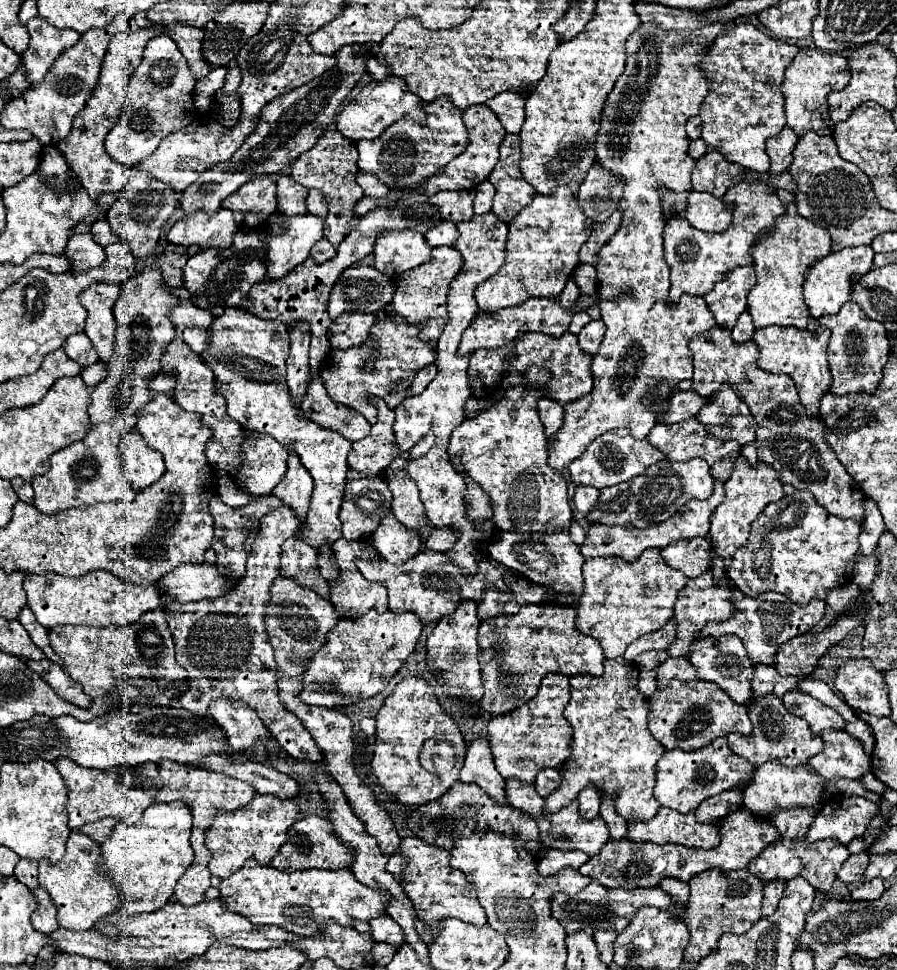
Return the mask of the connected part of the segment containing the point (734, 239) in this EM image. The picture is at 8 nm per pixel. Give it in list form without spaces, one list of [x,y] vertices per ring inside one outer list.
[[[786,127],[777,137],[768,139],[768,155],[772,161],[772,167],[764,175],[756,173],[742,173],[742,181],[730,187],[722,201],[732,205],[732,223],[722,233],[704,233],[694,229],[684,217],[674,217],[666,221],[664,227],[664,251],[666,251],[666,263],[670,267],[670,303],[678,303],[680,295],[698,295],[704,297],[714,289],[714,283],[722,281],[726,273],[730,273],[734,267],[752,265],[750,249],[760,233],[770,233],[774,227],[774,219],[780,213],[786,213],[786,205],[778,199],[776,189],[768,185],[770,175],[780,175],[792,165],[792,149],[796,147],[798,137],[796,133]]]

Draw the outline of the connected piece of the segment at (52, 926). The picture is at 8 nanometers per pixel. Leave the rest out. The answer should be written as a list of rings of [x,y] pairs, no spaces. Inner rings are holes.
[[[38,887],[32,891],[34,899],[36,899],[36,909],[30,917],[30,923],[36,931],[44,933],[44,935],[50,935],[52,931],[58,929],[58,923],[56,923],[56,905],[50,901],[50,895],[46,893],[46,889]]]

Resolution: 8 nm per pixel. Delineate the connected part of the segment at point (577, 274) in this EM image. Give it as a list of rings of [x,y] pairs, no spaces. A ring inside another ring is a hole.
[[[580,265],[574,271],[574,281],[578,283],[582,295],[592,295],[596,291],[596,277],[594,277],[594,271],[592,269],[594,269],[592,265]]]

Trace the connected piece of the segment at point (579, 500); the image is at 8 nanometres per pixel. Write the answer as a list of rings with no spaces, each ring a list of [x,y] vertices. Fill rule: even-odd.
[[[578,487],[576,495],[574,495],[574,505],[580,513],[590,513],[590,509],[594,509],[598,505],[598,497],[600,497],[600,489],[594,487]]]

